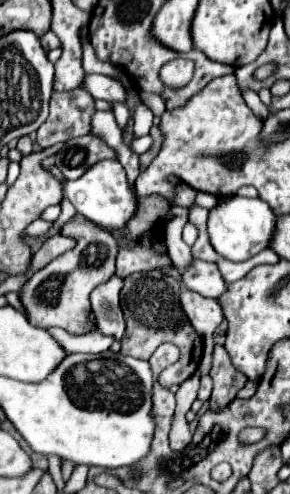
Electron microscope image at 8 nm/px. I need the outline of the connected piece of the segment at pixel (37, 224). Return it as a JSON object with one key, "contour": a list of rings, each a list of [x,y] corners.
{"contour":[[[34,220],[30,226],[28,226],[28,232],[26,232],[26,238],[30,236],[38,236],[38,234],[48,234],[52,230],[54,222],[48,222],[48,220]]]}

